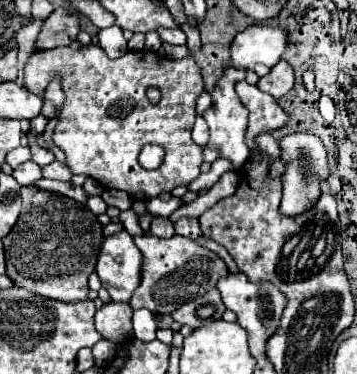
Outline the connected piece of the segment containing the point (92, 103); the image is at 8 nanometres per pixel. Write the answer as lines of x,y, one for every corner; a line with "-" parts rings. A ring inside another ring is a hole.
73,42
69,46
63,46
63,48
51,48
51,50
39,50
31,56
29,64
25,66
25,86
29,92
37,94
37,96
43,96
49,80
53,78
53,74
61,74
61,82
63,82
63,92
65,92
65,106
63,110
59,112
59,124
55,126
55,132
53,132
53,142
65,152
65,160
67,160
67,166
71,168
73,174
87,174
91,178
95,178
101,186
105,188
115,188
115,190
123,190
127,192
133,200
149,200
153,196
159,196
161,192
171,192
175,186
187,186
189,182
193,182
197,176
199,176
199,166
203,164
203,148
197,146
193,140
191,140
191,130
193,130
193,122
195,122
195,100
197,96
205,90
203,88
203,80
201,80
201,72
199,72
199,66
195,64
195,60
191,56
185,56
181,60
173,60
173,58
167,58
167,56
159,56
157,52
127,52
125,56
117,58
117,60
111,60
97,44
89,44
89,46
83,46
79,42
-
149,86
157,86
161,90
161,102
159,104
151,104
147,100
147,88
-
145,144
159,144
165,148
165,160
163,164
157,168
157,170
145,170
141,168
139,164
139,152

